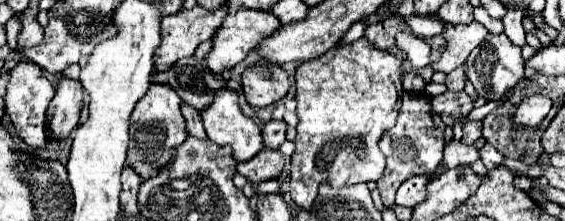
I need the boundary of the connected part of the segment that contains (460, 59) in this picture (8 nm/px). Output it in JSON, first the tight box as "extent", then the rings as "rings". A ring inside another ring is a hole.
{"extent":[434,22,488,72],"rings":[[[470,22],[470,24],[460,24],[460,26],[450,26],[444,24],[444,40],[446,40],[446,50],[440,56],[440,60],[434,64],[436,72],[452,72],[454,68],[462,66],[470,52],[486,40],[488,30],[480,22]]]}

